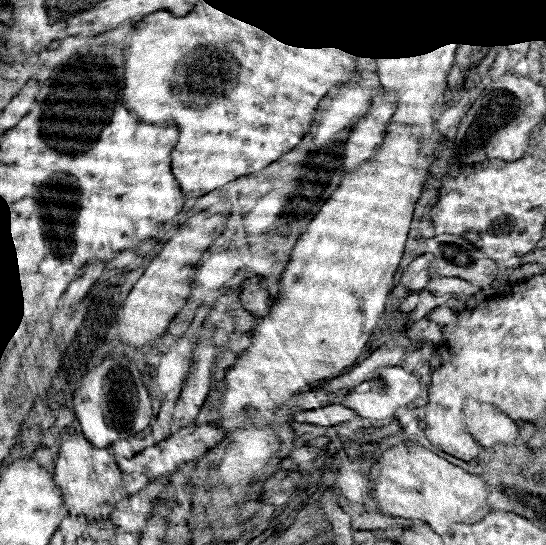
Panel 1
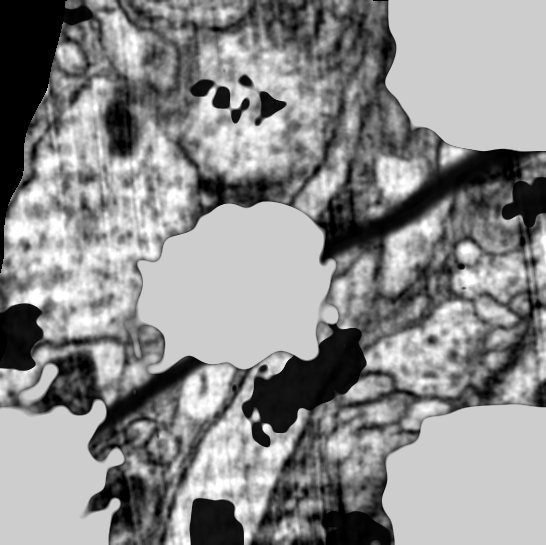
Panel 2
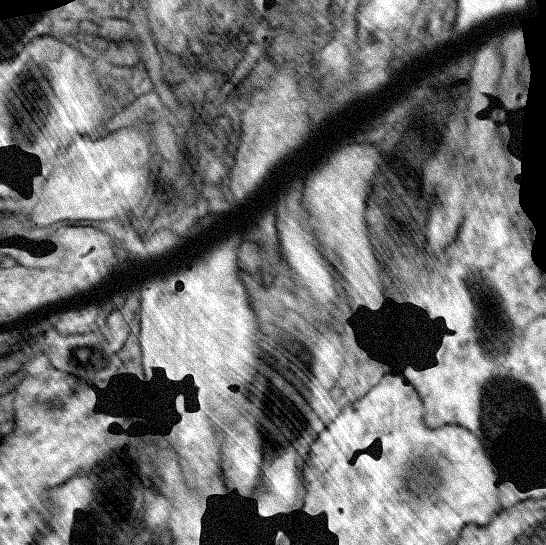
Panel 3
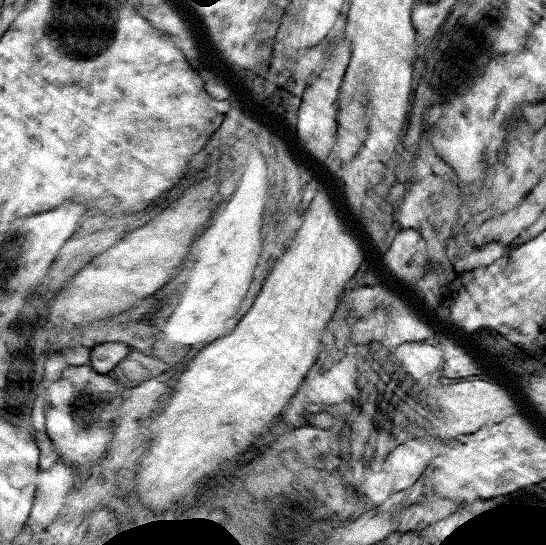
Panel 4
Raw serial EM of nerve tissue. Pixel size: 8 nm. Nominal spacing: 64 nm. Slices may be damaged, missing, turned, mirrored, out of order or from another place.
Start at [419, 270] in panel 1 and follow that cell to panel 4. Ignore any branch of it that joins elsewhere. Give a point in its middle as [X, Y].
[436, 195]

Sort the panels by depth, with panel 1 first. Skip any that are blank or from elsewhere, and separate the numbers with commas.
1, 3, 4, 2

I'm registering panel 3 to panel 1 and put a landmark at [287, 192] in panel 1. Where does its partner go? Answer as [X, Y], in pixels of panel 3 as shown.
[312, 388]

